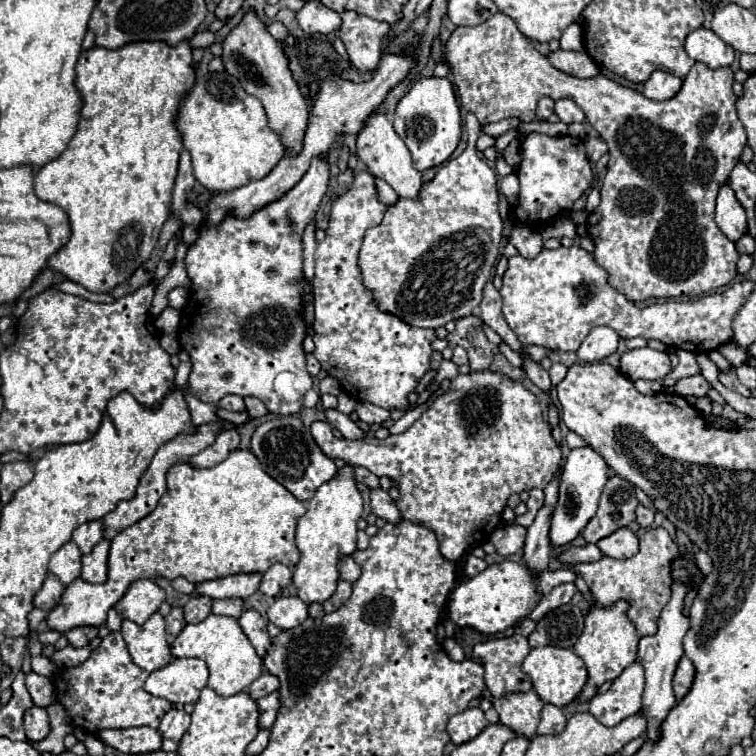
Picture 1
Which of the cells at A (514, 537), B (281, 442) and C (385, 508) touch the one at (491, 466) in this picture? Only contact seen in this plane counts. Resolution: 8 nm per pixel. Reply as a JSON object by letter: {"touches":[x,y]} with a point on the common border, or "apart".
{"A":{"touches":[493,532]},"B":{"touches":[318,445]},"C":{"touches":[398,509]}}

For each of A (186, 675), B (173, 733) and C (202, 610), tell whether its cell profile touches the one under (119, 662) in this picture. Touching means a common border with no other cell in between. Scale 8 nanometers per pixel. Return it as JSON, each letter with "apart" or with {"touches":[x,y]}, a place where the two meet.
{"A":{"touches":[154,695]},"B":{"touches":[163,716]},"C":"apart"}

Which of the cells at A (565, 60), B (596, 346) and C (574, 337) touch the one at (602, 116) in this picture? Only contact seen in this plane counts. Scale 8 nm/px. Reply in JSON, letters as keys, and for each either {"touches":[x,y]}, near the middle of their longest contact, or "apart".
{"A":{"touches":[568,73]},"B":"apart","C":{"touches":[607,280]}}

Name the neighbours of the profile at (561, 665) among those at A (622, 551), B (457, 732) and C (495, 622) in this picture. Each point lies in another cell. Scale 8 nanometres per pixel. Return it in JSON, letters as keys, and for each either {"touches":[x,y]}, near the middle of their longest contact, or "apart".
{"A":"apart","B":"apart","C":"apart"}

